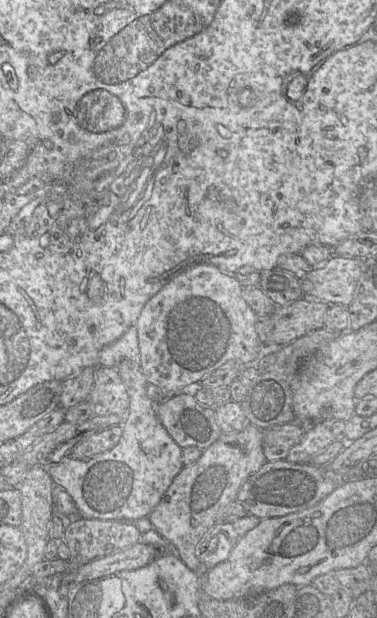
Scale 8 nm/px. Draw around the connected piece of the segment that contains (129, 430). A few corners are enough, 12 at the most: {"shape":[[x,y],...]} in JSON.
{"shape":[[137,362],[118,444],[47,467],[80,517],[148,517],[182,470]]}

